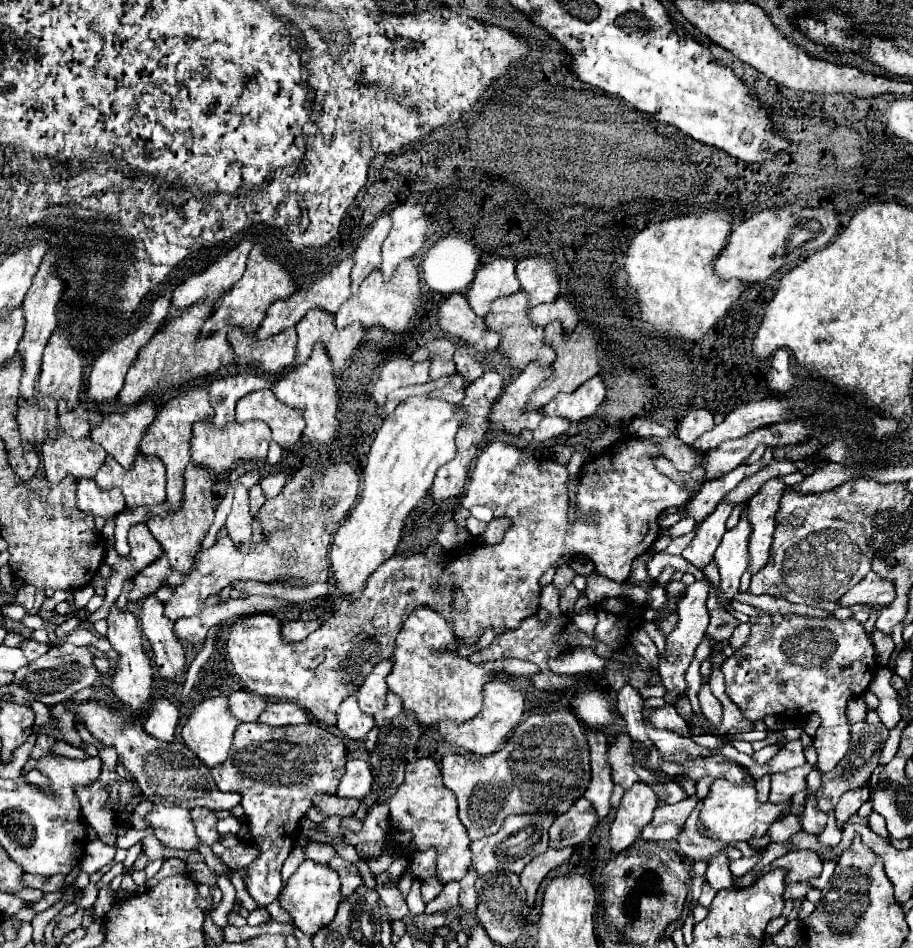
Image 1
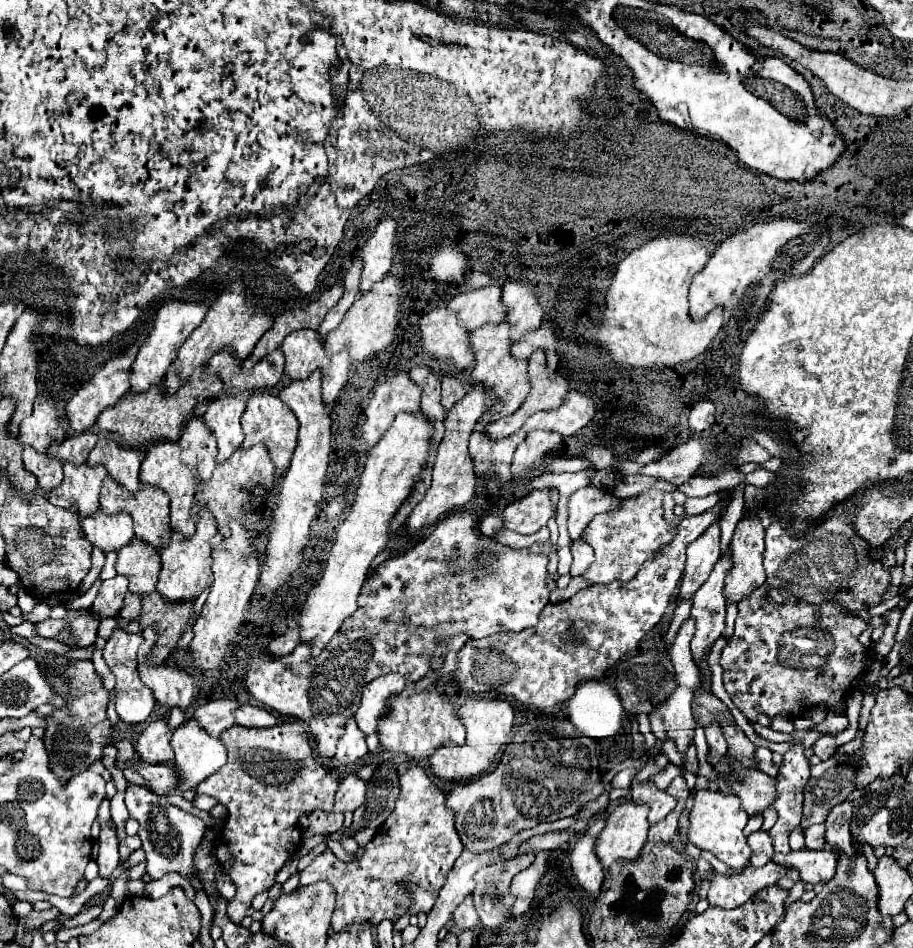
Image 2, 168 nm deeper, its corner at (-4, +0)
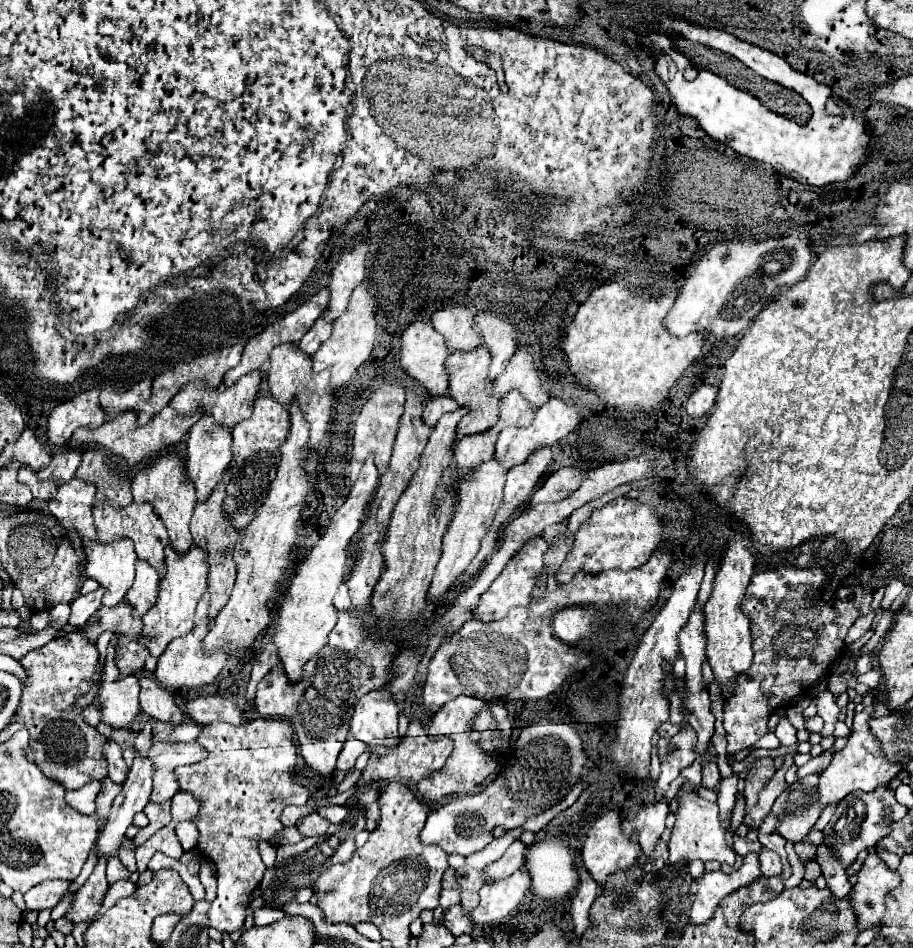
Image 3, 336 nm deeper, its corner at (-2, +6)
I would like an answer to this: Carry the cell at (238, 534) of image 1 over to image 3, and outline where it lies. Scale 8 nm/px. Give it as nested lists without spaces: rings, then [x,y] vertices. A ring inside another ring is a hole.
[[[202,596],[202,600],[196,606],[196,618],[194,618],[194,628],[192,632],[188,632],[186,636],[174,638],[168,648],[164,650],[164,654],[158,658],[158,666],[154,670],[154,678],[158,684],[162,684],[162,688],[178,692],[180,688],[198,688],[204,684],[212,684],[214,678],[220,674],[220,670],[224,668],[228,656],[224,652],[212,652],[212,654],[204,654],[202,652],[202,640],[208,634],[210,626],[208,626],[208,598],[210,596]]]

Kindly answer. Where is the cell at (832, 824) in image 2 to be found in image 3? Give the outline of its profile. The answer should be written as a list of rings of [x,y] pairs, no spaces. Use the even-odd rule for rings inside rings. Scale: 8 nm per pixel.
[[[818,846],[818,852],[816,852],[816,862],[820,864],[822,868],[822,876],[826,878],[826,888],[830,892],[834,892],[834,896],[838,900],[846,898],[848,892],[850,892],[850,882],[848,882],[848,876],[846,876],[846,870],[838,864],[838,860],[834,860],[834,856],[830,856],[830,852],[826,852],[826,846]]]

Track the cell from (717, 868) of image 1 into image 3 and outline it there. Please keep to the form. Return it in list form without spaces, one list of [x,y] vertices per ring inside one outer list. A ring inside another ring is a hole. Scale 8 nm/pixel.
[[[748,852],[744,856],[744,862],[738,870],[732,874],[726,874],[722,870],[718,872],[704,872],[700,878],[696,878],[688,890],[692,894],[692,906],[690,906],[690,924],[704,924],[706,920],[712,918],[714,908],[718,902],[728,896],[730,892],[754,882],[760,876],[760,866],[758,866],[758,854]]]

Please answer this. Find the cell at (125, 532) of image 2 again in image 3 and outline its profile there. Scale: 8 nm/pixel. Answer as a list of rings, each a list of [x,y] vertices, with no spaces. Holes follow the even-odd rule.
[[[86,540],[82,544],[86,554],[84,574],[106,588],[102,596],[104,606],[118,606],[134,582],[134,544],[130,544],[130,540],[120,540],[118,544]]]

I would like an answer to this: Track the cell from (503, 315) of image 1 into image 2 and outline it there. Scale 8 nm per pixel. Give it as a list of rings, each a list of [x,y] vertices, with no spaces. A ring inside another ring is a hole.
[[[502,320],[498,324],[484,324],[478,330],[474,330],[470,338],[472,338],[474,354],[476,354],[476,362],[472,368],[472,380],[484,382],[486,388],[494,390],[496,398],[504,398],[504,410],[494,420],[498,420],[500,416],[512,414],[526,400],[526,396],[530,392],[530,380],[528,380],[528,360],[516,358],[510,350],[510,346],[512,346],[510,324],[506,320]]]

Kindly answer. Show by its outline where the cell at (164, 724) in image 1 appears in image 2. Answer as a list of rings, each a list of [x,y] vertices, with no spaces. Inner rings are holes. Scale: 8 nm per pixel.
[[[158,718],[144,728],[138,738],[136,750],[146,762],[174,762],[174,750],[170,746],[172,732],[174,730],[168,726],[166,718]]]

